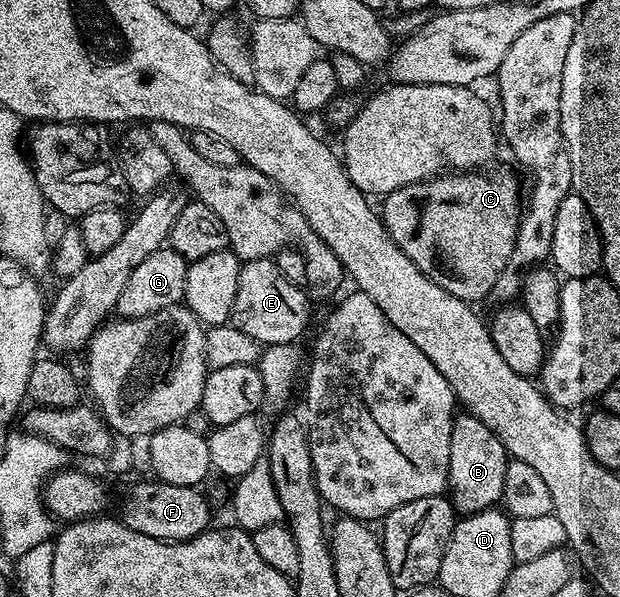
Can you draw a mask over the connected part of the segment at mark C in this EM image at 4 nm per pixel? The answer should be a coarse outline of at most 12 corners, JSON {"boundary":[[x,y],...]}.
{"boundary":[[441,173],[383,196],[394,245],[488,299],[516,251],[512,175]]}

